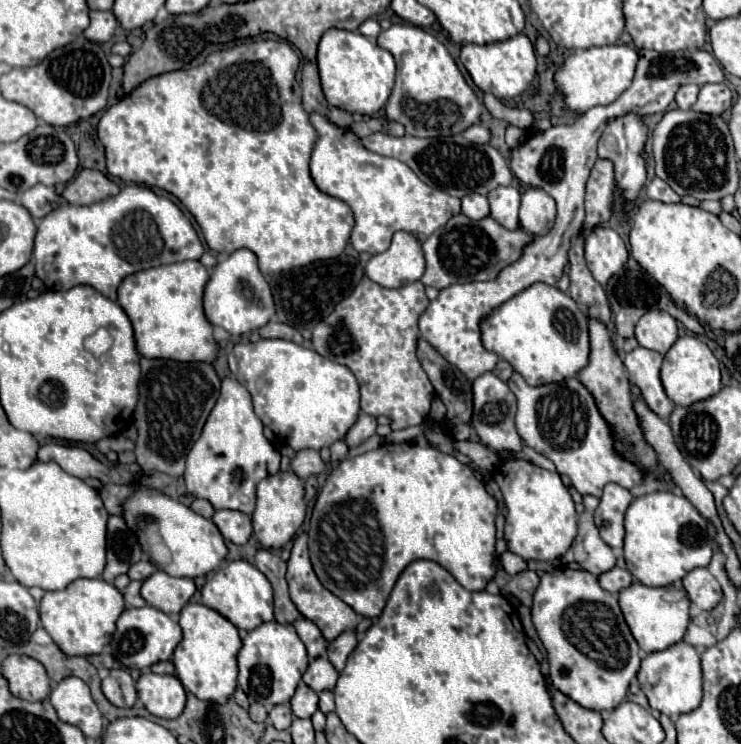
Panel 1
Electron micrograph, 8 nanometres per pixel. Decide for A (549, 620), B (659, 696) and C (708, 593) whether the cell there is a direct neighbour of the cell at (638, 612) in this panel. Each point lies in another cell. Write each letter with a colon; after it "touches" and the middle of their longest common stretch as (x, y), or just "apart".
A: touches (628, 625)
B: touches (664, 649)
C: touches (687, 595)

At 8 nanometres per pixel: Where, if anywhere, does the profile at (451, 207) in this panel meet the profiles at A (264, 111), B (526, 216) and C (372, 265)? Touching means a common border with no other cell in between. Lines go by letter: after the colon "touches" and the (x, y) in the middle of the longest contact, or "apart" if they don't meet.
A: touches (322, 190)
B: apart
C: touches (392, 237)

